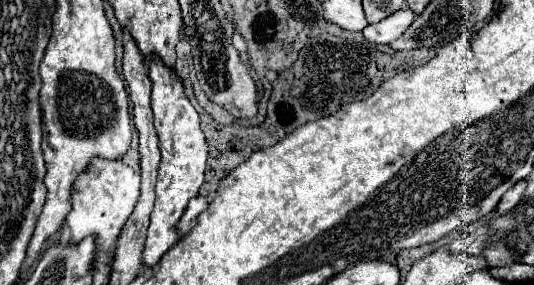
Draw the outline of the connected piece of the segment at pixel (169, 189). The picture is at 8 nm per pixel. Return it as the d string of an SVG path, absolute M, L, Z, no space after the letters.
M151 60L149 64L149 78L153 82L151 94L151 108L155 114L155 130L159 134L159 150L161 150L161 164L159 164L159 178L157 178L157 198L155 208L151 212L151 224L147 232L147 242L143 250L143 264L153 268L159 258L179 240L177 222L181 220L187 202L197 196L203 184L205 160L207 160L207 144L205 136L199 128L199 114L187 100L183 92L183 84L173 76L173 70L165 68L161 60Z

